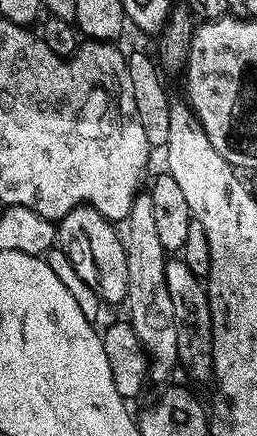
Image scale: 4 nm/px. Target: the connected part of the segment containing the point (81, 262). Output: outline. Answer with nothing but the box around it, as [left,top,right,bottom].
[57,205,128,306]

